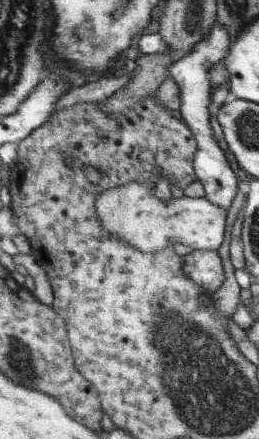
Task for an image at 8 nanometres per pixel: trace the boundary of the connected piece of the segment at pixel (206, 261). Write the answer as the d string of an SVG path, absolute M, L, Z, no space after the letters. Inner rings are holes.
M192 250L184 257L184 274L194 280L201 291L216 292L226 282L225 251Z

